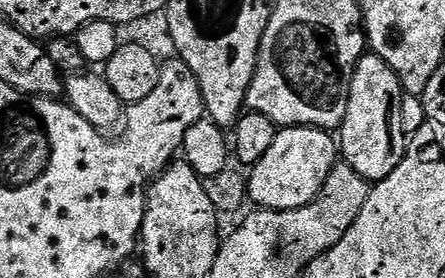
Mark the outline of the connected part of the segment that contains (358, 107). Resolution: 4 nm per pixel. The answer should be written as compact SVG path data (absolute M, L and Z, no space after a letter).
M363 53L350 81L348 112L344 112L340 127L340 154L353 170L360 172L360 176L371 184L392 176L406 154L408 136L404 132L404 124L400 124L403 93L396 72L392 72L392 68L388 68L378 54Z

